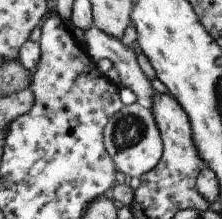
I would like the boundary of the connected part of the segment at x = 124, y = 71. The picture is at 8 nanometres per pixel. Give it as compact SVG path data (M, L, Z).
M93 25L83 32L83 48L89 58L93 62L99 59L110 60L112 67L117 71L117 84L131 90L136 96L136 102L142 107L151 105L152 96L157 92L151 88L150 80L136 63L136 50L125 46L120 39L101 32Z

